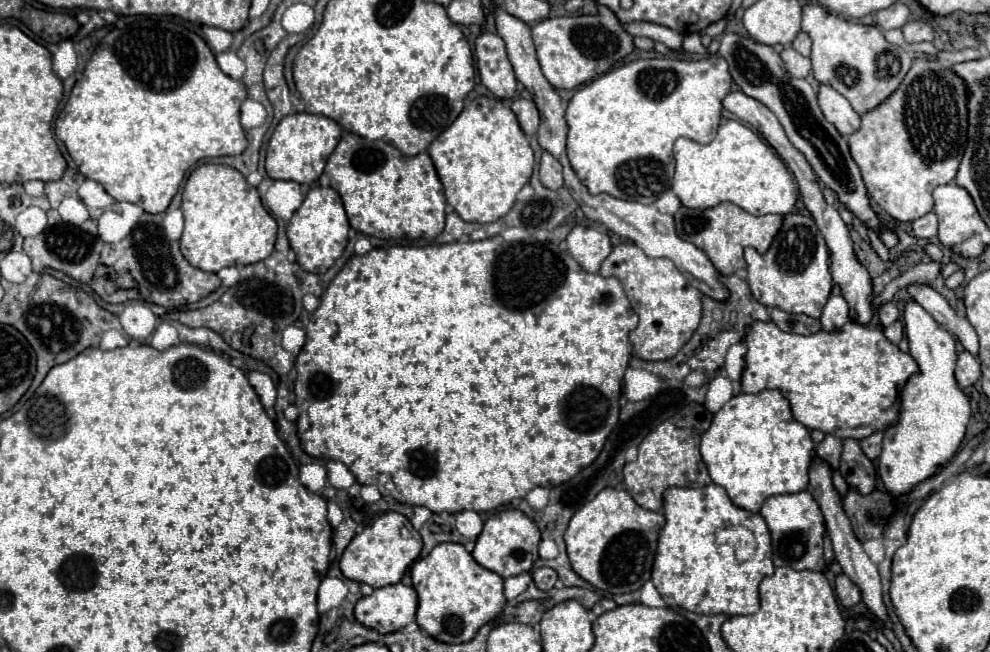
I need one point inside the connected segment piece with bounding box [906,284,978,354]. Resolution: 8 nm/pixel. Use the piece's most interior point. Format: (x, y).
(928, 298)

